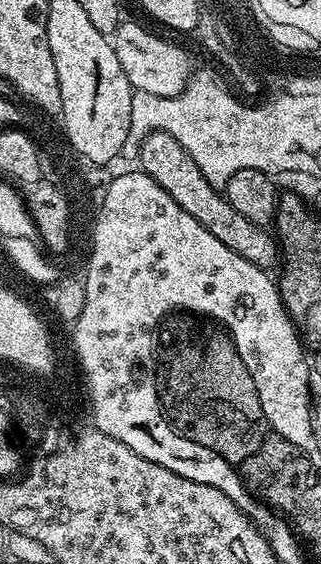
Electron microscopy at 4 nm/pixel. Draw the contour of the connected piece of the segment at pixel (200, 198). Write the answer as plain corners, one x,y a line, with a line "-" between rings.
154,131
140,146
137,159
138,169
149,175
193,220
200,222
205,229
213,232
225,248
233,248
237,256
245,256
249,264
257,264
261,269
268,272
274,271
281,262
281,251
276,235
270,229
253,224
253,220
245,220
237,208
227,203
226,197
216,187
210,186
201,176
201,172
189,156
189,152
164,131

